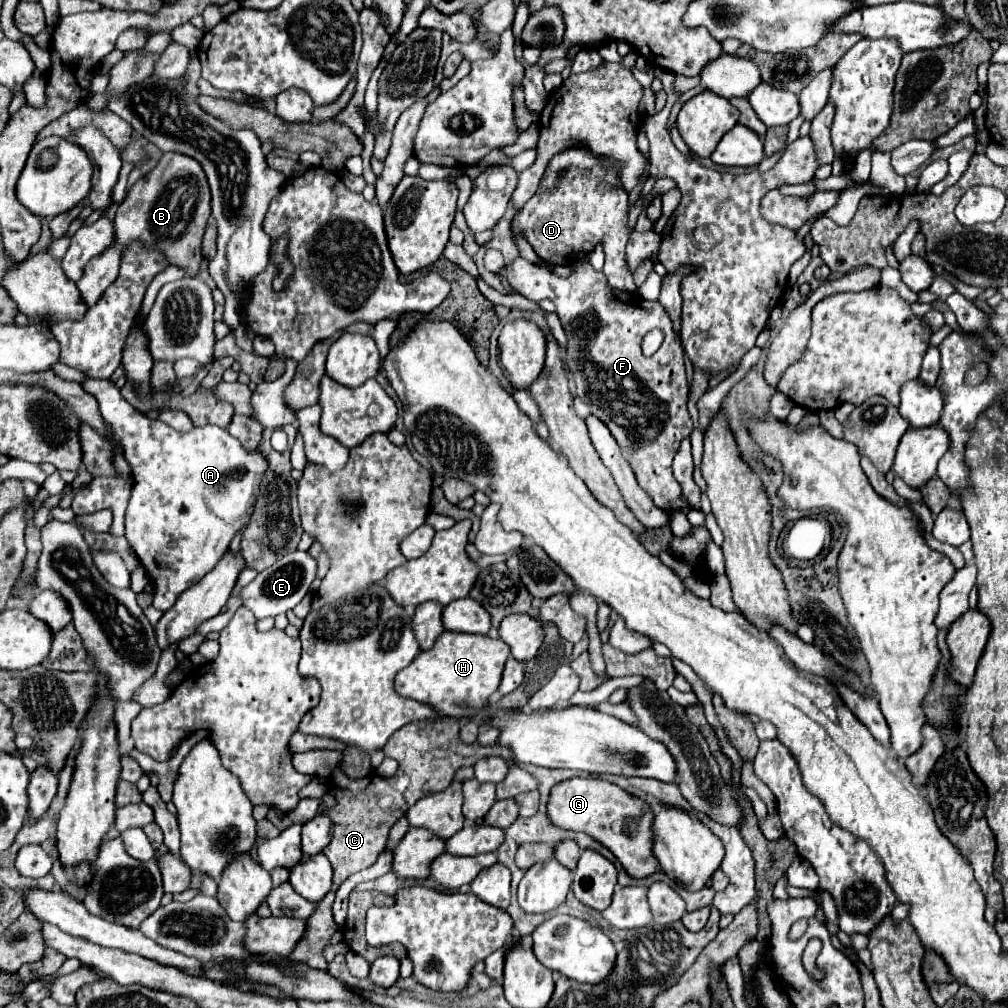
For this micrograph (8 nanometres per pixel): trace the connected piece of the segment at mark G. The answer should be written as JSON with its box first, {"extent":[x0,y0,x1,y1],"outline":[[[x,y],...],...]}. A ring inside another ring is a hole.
{"extent":[548,778,658,878],"outline":[[[572,778],[556,784],[548,798],[548,818],[556,828],[584,832],[604,844],[632,878],[646,878],[658,868],[658,860],[652,856],[652,808],[612,782]],[[618,820],[620,828],[616,828]]]}

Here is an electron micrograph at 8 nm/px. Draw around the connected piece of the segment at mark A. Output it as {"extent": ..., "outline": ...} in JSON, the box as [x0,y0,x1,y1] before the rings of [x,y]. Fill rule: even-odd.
{"extent":[82,380,266,610],"outline":[[[86,380],[82,386],[98,400],[102,418],[112,428],[112,436],[118,440],[128,464],[132,466],[134,484],[126,508],[126,538],[156,586],[152,606],[158,610],[169,610],[184,590],[216,566],[228,550],[232,536],[248,522],[262,474],[266,470],[266,460],[258,452],[246,452],[224,428],[204,426],[190,432],[176,432],[160,420],[150,420],[108,380]]]}

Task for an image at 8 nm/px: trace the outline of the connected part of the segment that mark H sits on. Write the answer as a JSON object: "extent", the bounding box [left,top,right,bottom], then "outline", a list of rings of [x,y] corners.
{"extent":[396,630,510,720],"outline":[[[444,630],[430,650],[420,652],[410,666],[398,672],[396,692],[404,698],[430,704],[434,710],[440,710],[440,716],[466,720],[480,712],[498,690],[508,656],[510,648],[500,638]]]}

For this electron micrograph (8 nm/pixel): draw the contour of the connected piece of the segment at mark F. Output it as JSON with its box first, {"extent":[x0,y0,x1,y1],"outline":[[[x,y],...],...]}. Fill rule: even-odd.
{"extent":[496,258,694,512],"outline":[[[516,258],[512,264],[496,272],[496,276],[504,280],[508,286],[516,288],[518,294],[534,302],[542,298],[554,300],[556,314],[560,314],[560,322],[568,338],[566,366],[574,376],[576,394],[588,404],[590,412],[608,426],[618,446],[622,448],[622,454],[630,462],[638,484],[652,496],[654,504],[662,510],[682,508],[684,512],[688,512],[686,506],[680,502],[680,484],[676,482],[672,474],[672,458],[676,456],[682,438],[690,436],[694,426],[692,426],[692,418],[686,406],[688,404],[688,382],[686,382],[686,372],[684,372],[684,348],[682,348],[680,336],[674,332],[672,318],[666,312],[666,308],[658,300],[650,302],[638,294],[616,292],[608,284],[604,272],[596,272],[590,264],[584,264],[584,266],[574,264],[572,274],[568,278],[560,278],[552,274],[548,266],[538,266],[524,258]],[[654,328],[664,332],[664,342],[654,356],[644,356],[642,340]]]}

